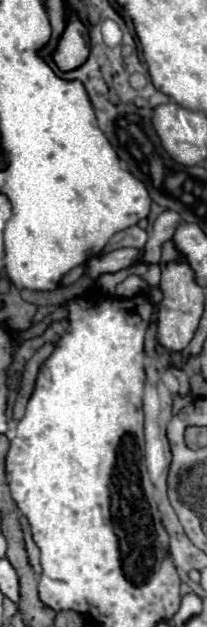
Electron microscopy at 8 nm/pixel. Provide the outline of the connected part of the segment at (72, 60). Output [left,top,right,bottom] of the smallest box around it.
[53,24,87,70]

